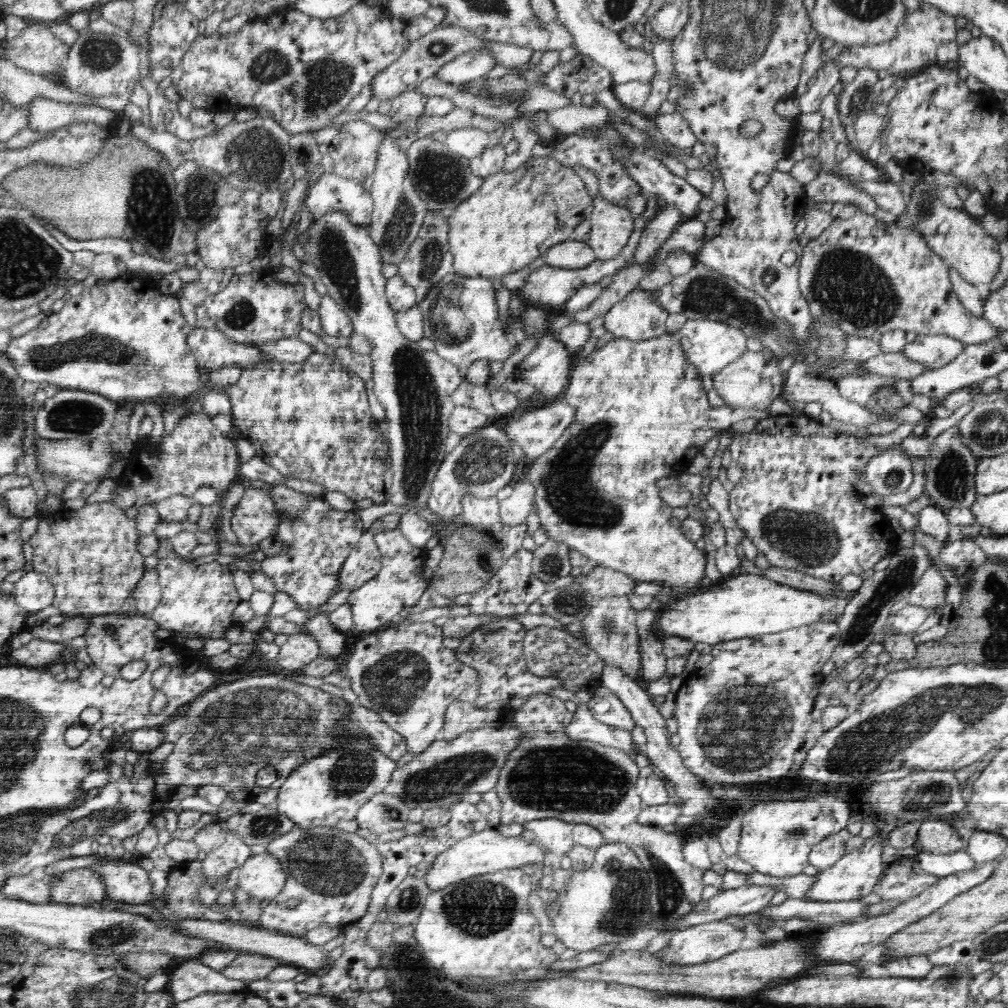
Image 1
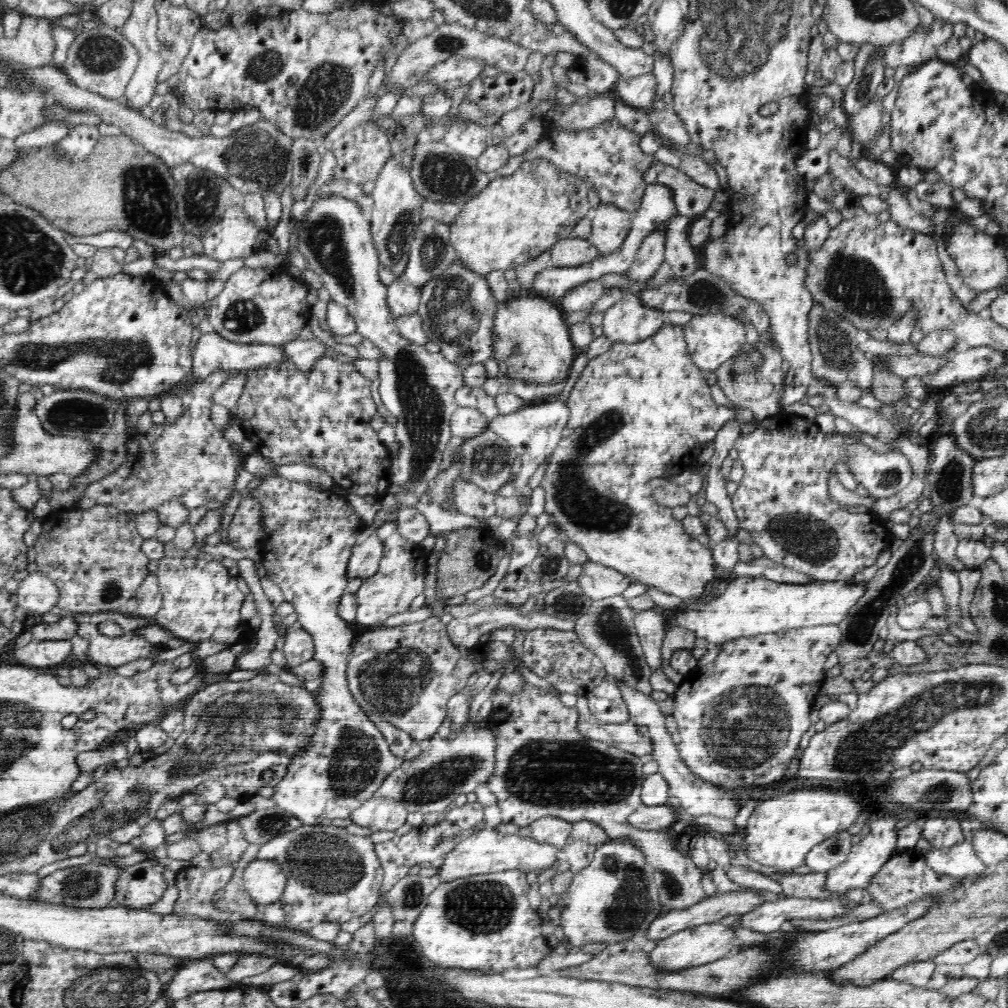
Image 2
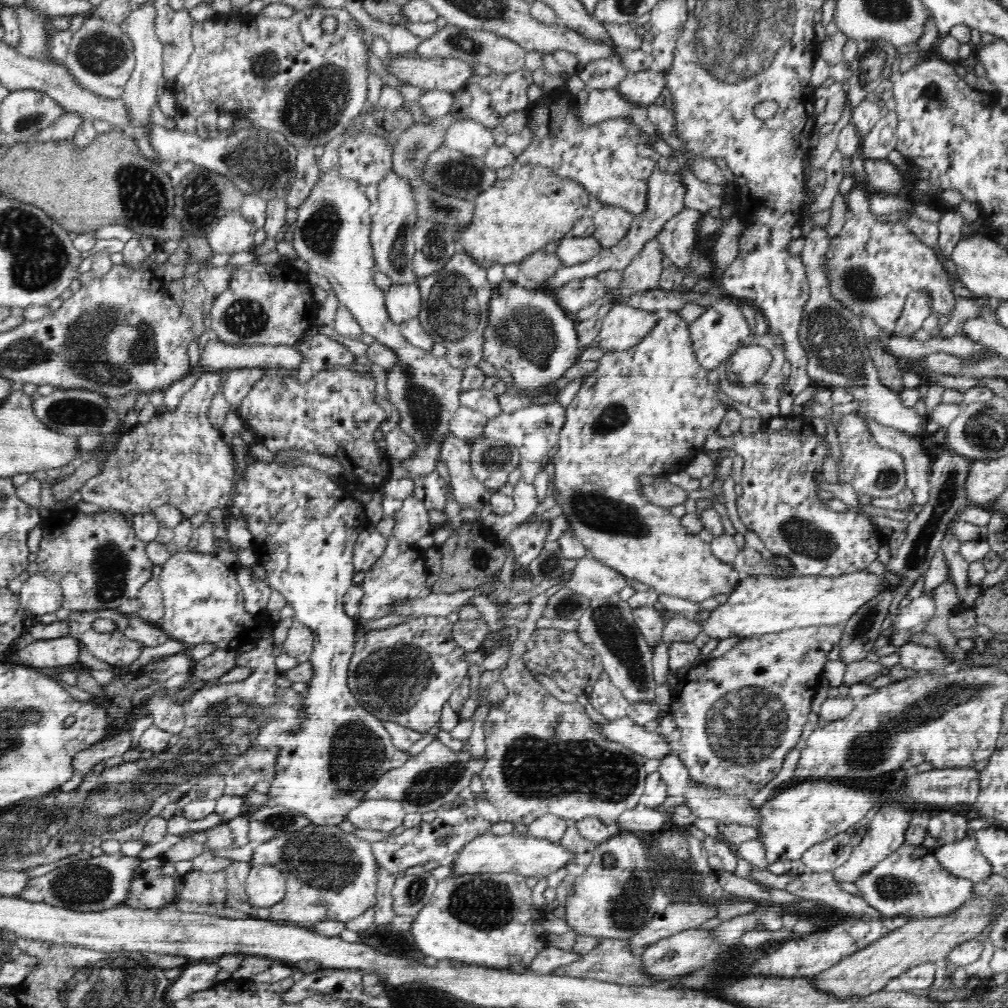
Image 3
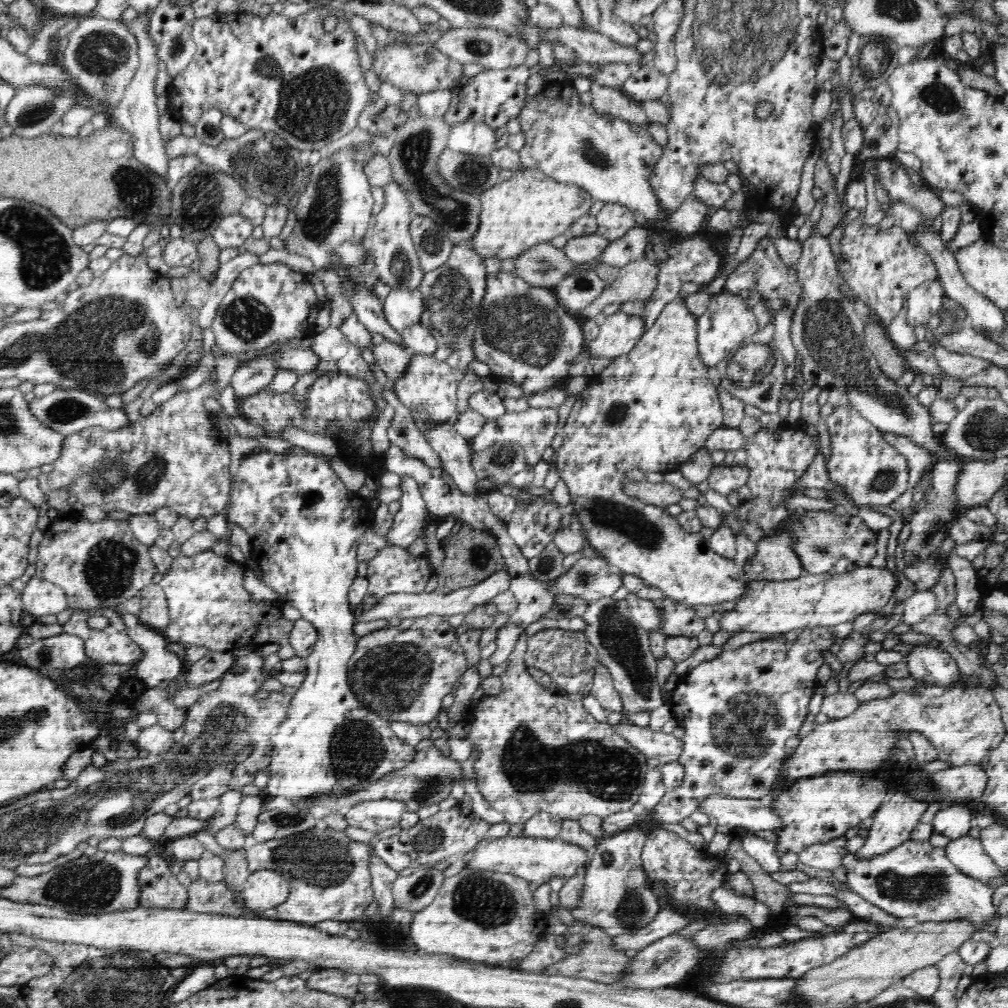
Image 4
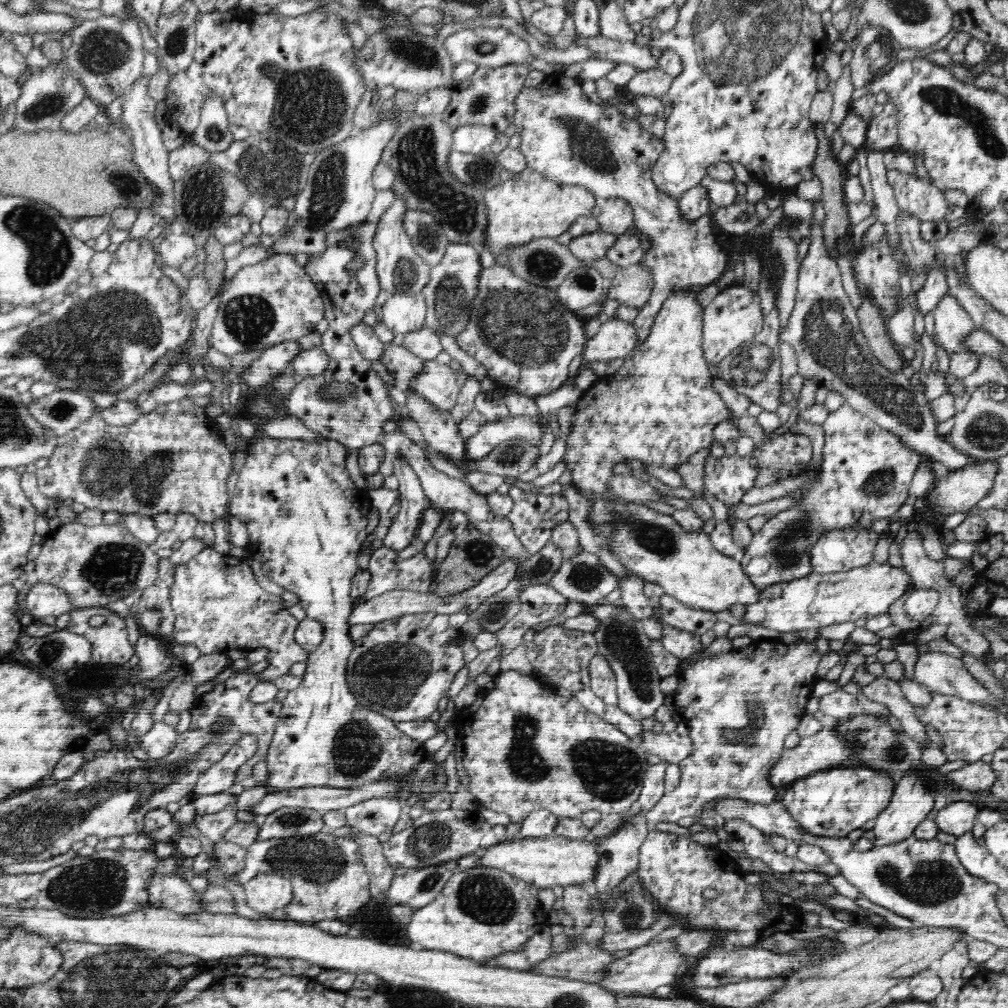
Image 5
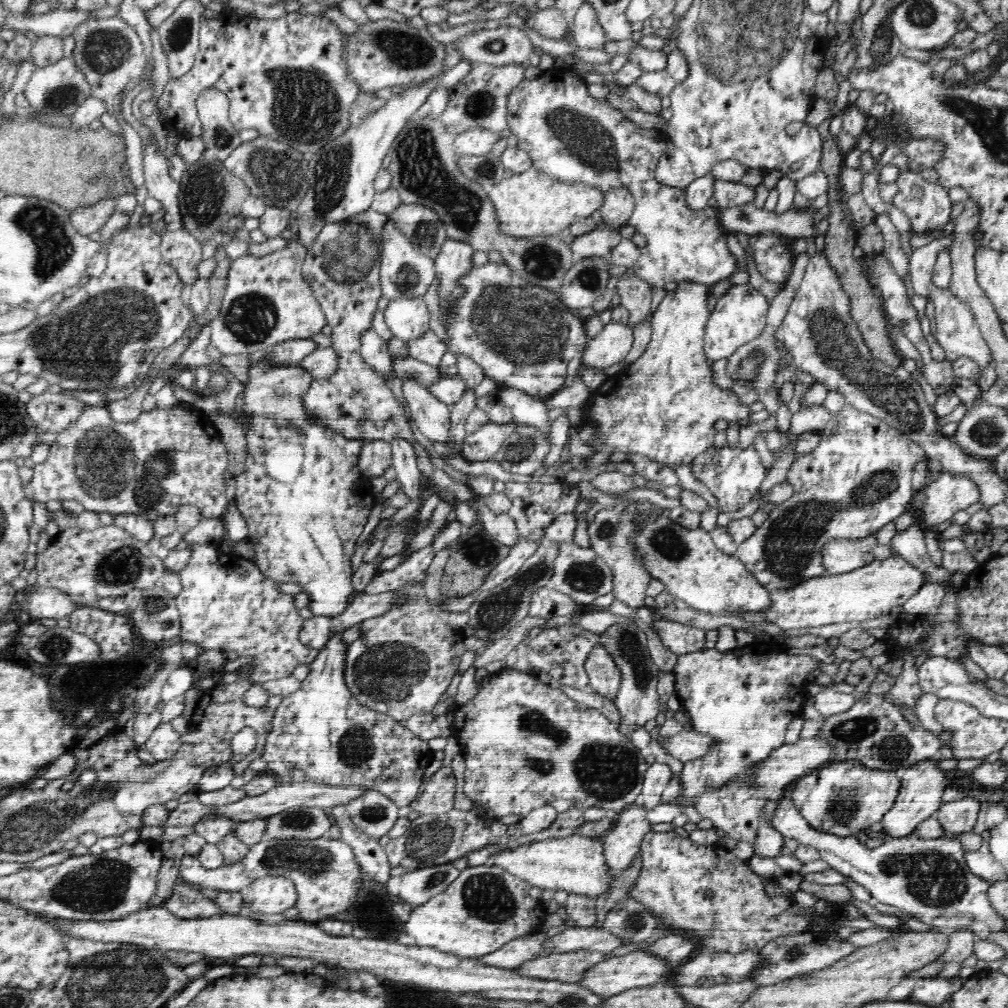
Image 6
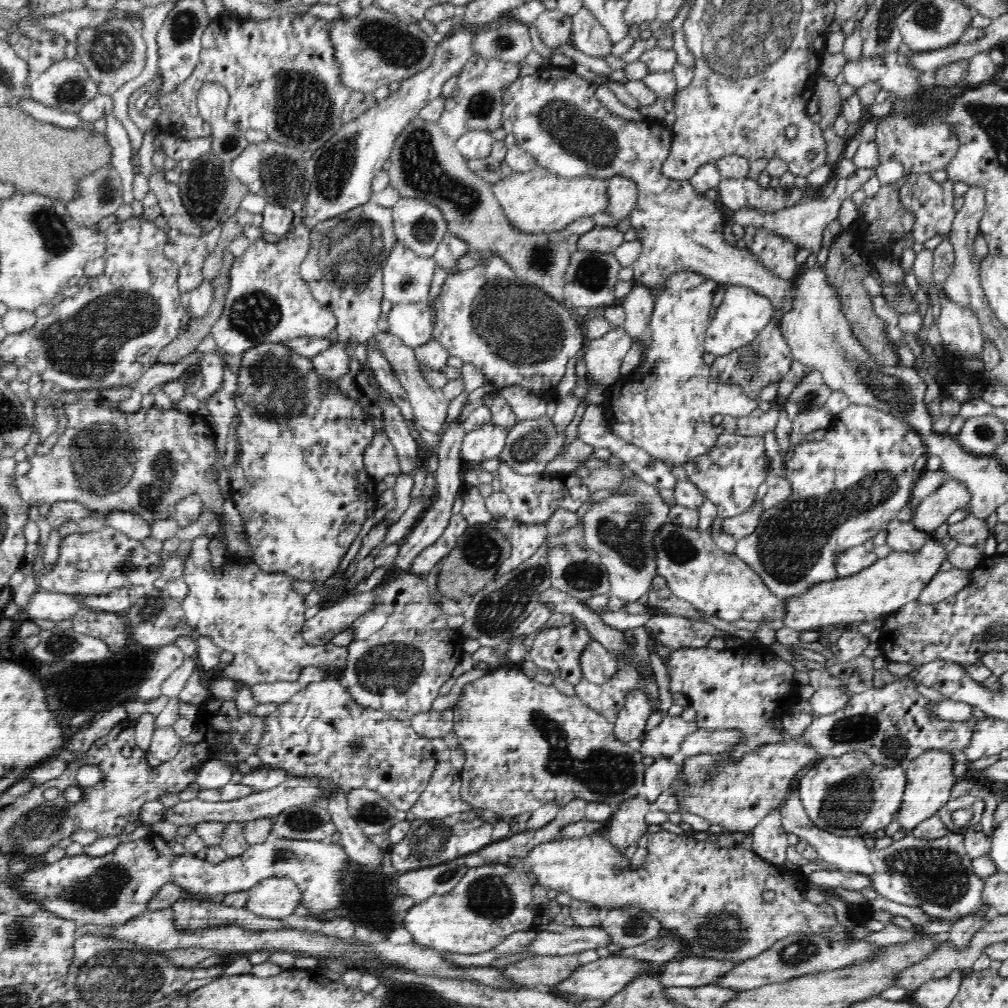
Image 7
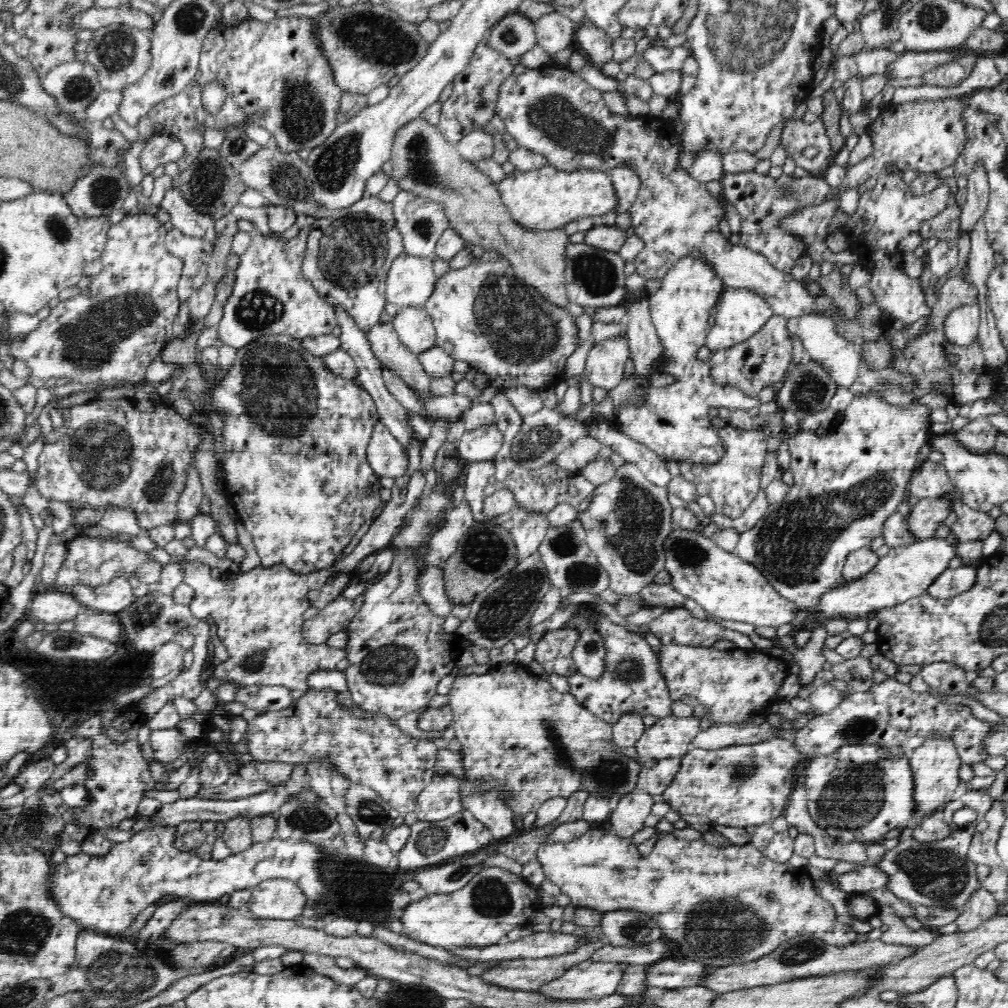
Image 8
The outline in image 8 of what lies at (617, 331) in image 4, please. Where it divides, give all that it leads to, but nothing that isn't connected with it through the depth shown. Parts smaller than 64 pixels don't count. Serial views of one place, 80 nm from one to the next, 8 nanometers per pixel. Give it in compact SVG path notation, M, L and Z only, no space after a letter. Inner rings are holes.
M626 335L595 342L587 354L582 377L592 386L612 390L625 379L623 370L628 357L630 351Z

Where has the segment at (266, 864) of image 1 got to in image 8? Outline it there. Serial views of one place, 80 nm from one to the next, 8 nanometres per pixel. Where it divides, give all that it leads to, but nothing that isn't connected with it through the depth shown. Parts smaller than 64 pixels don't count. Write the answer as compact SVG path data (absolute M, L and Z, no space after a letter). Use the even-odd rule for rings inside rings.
M292 879L263 880L251 890L250 900L246 908L254 913L254 916L270 920L293 920L302 914L305 904L308 904L310 893L300 888Z

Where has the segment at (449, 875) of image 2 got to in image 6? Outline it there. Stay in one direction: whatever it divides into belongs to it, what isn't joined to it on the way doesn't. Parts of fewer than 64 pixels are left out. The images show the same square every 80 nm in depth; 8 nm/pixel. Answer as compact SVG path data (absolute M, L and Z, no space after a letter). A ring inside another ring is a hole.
M576 834L557 839L544 839L521 844L515 849L502 849L493 856L493 864L525 880L538 891L566 890L596 898L609 889L616 878L606 866L602 837L585 837Z

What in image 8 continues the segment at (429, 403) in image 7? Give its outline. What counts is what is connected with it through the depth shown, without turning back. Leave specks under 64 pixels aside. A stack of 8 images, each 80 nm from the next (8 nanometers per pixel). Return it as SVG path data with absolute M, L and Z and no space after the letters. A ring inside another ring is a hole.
M391 321L376 323L366 332L372 352L381 365L394 371L409 388L419 392L419 398L426 398L432 393L430 390L430 375L424 371L419 358L414 351L402 344L398 333Z

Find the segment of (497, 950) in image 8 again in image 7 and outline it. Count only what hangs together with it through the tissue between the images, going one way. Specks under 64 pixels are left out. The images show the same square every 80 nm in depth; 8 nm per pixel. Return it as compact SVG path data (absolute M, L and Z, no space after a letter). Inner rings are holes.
M569 927L558 932L540 931L537 932L537 938L531 943L527 952L533 952L534 956L566 956L577 954L581 951L607 947L611 944L611 937L608 930L600 927Z

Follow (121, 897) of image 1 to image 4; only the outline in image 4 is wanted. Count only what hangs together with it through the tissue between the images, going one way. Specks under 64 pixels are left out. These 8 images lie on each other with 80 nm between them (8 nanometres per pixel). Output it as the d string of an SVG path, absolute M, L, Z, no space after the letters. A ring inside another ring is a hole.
M167 847L149 858L148 864L138 873L140 889L139 906L144 908L184 909L187 903L187 887L180 884L170 871L171 860Z

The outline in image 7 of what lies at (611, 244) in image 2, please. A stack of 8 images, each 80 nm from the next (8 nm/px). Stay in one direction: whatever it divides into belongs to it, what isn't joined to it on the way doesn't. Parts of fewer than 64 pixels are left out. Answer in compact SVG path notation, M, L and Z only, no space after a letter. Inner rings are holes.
M616 174L607 180L607 185L608 206L605 212L617 221L630 216L638 205L638 191L635 182L631 178Z

